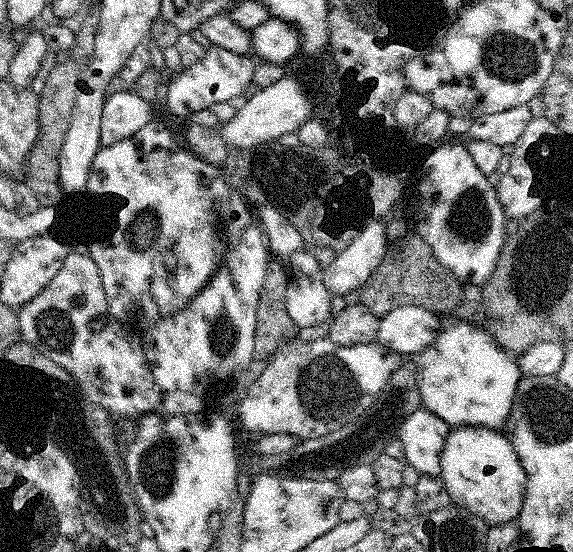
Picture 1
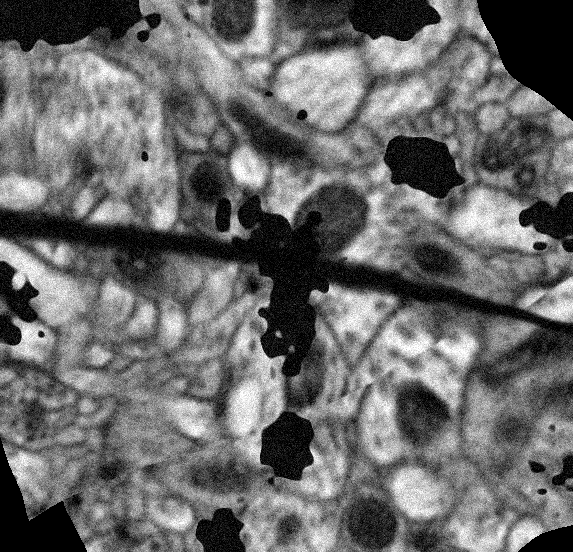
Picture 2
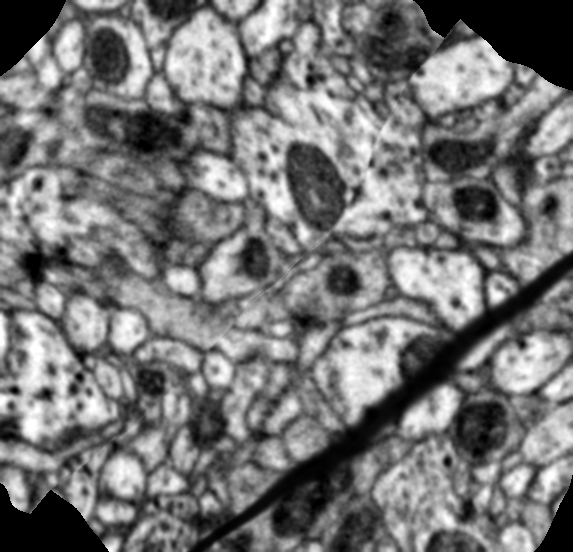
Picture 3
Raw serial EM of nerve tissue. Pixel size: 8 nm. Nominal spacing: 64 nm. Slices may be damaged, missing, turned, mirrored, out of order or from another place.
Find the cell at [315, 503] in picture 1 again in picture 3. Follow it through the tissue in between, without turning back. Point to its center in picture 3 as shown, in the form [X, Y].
[475, 68]

